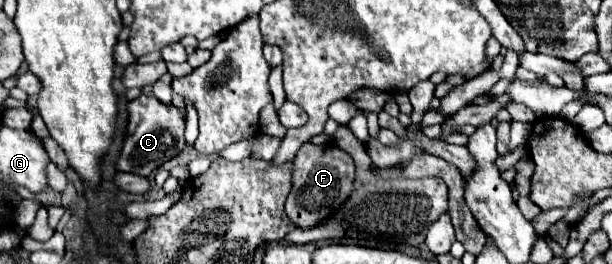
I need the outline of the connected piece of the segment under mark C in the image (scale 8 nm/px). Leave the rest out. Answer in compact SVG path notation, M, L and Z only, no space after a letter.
M138 96L136 100L128 102L128 126L126 138L122 142L120 156L116 160L118 172L132 172L138 176L150 176L160 168L164 162L174 158L184 150L184 118L178 108L166 106L156 98Z

